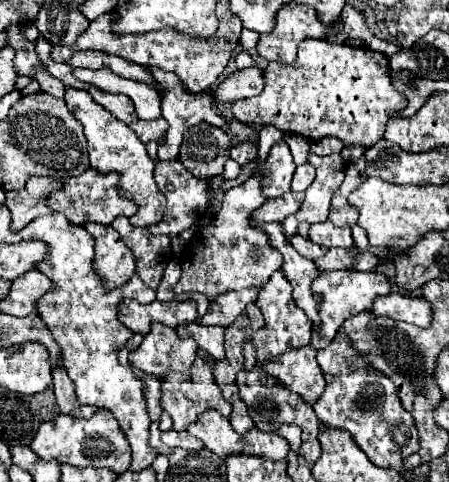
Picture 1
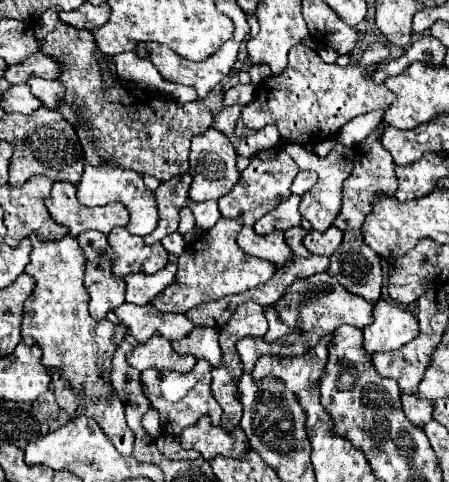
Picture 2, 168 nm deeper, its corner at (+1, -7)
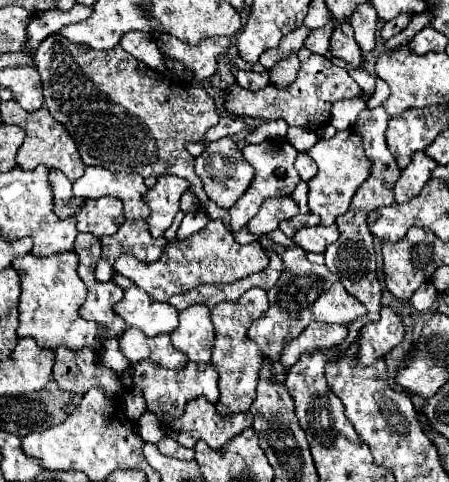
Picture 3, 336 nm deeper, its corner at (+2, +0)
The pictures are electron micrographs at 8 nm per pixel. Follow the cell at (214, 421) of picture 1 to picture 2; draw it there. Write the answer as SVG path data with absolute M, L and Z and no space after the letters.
M201 416L193 426L185 428L179 444L185 450L197 450L205 460L211 460L211 456L241 458L249 448L247 436L239 426L227 432L223 426L213 426L209 416Z

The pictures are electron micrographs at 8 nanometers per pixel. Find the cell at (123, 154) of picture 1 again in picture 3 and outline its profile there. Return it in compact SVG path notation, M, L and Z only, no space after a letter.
M86 167L84 175L74 183L74 195L82 199L98 199L102 195L118 197L124 203L124 215L130 221L146 221L148 205L144 193L148 187L140 175L110 173L100 167Z

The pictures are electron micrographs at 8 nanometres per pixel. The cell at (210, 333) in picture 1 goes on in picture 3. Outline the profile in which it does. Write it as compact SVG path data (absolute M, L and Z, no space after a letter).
M192 305L180 311L180 325L172 331L172 345L188 355L190 361L208 363L214 341L214 325L210 321L210 309L204 305Z

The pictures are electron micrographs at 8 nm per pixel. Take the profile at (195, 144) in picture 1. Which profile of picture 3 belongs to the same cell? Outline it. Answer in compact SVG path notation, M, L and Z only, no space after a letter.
M222 137L220 141L212 141L204 147L204 153L200 157L196 157L196 175L202 179L204 183L204 191L206 195L220 207L230 209L234 205L234 201L244 195L244 191L248 189L252 177L254 177L254 169L244 161L242 151L236 147L236 143L230 137Z

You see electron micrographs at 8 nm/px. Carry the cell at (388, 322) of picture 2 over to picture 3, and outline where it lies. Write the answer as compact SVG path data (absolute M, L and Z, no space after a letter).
M382 307L380 319L368 323L362 329L360 339L360 365L372 365L378 357L390 353L398 343L402 343L406 331L402 317L392 307Z

